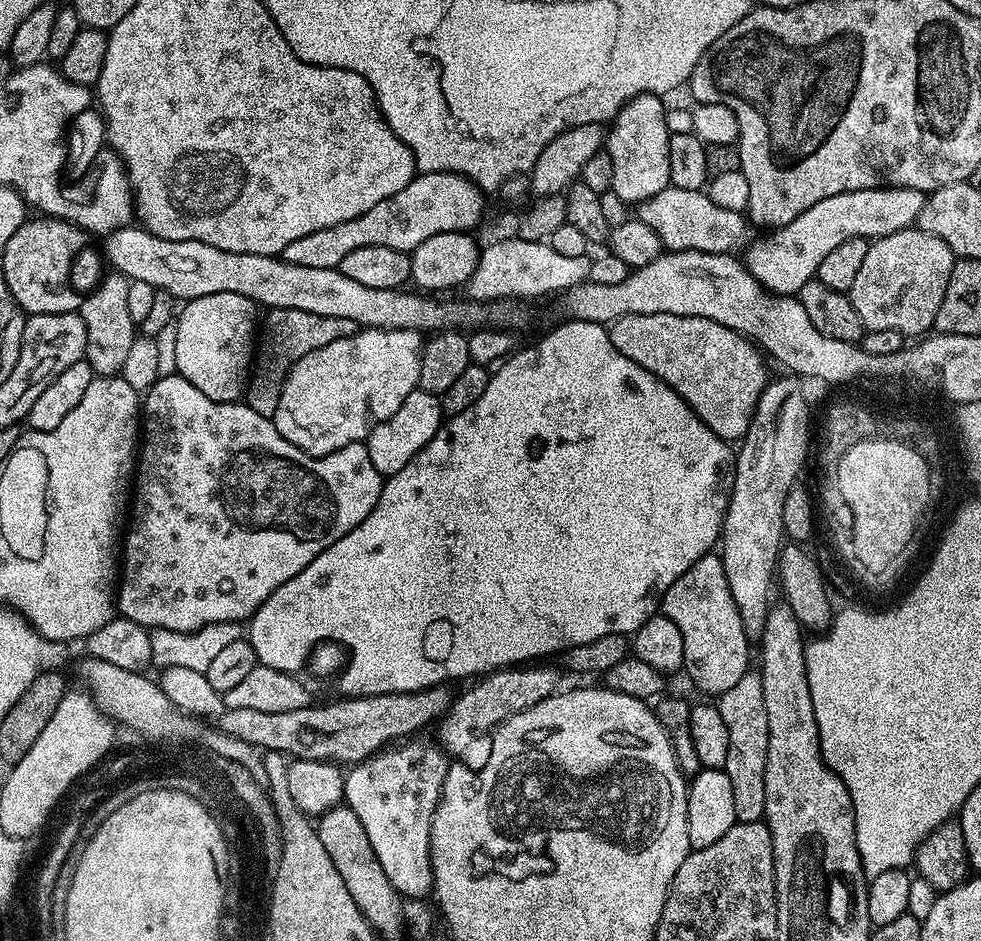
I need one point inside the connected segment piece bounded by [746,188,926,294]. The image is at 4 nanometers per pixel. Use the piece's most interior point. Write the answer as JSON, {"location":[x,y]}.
{"location":[784,259]}

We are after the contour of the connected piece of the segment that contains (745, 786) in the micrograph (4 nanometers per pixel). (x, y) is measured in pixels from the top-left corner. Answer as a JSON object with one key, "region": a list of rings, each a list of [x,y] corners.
{"region":[[[749,670],[730,686],[730,690],[718,697],[718,707],[722,714],[722,722],[726,722],[726,730],[730,733],[730,750],[722,769],[730,778],[730,786],[734,786],[734,814],[739,823],[763,821],[766,810],[766,746],[770,746],[770,722],[766,720],[766,697],[762,694],[762,678],[759,671]]]}

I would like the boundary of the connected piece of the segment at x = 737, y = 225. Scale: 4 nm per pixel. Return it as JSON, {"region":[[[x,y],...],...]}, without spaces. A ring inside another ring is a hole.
{"region":[[[669,187],[661,192],[652,192],[648,199],[638,208],[638,219],[646,222],[650,230],[654,230],[660,238],[661,245],[669,252],[726,252],[731,253],[732,247],[744,236],[743,215],[734,210],[726,210],[722,206],[714,206],[714,202],[704,190],[682,190]]]}

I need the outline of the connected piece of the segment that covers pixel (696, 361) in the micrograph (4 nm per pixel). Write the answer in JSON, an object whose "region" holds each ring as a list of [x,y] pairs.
{"region":[[[630,314],[613,320],[608,328],[608,337],[614,346],[630,362],[638,362],[646,370],[653,372],[662,382],[672,387],[723,440],[739,442],[743,440],[752,421],[758,398],[770,383],[768,368],[764,365],[766,356],[749,337],[730,330],[710,318],[694,318],[678,314]]]}

